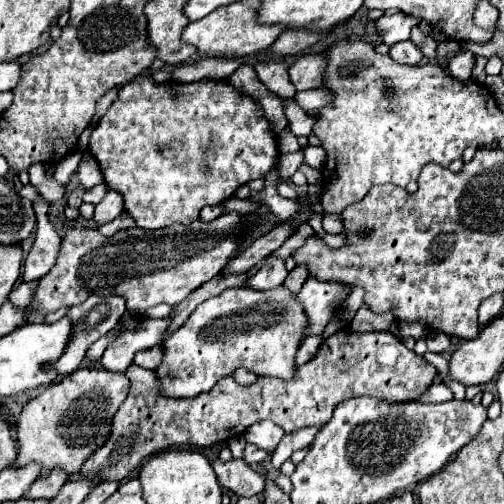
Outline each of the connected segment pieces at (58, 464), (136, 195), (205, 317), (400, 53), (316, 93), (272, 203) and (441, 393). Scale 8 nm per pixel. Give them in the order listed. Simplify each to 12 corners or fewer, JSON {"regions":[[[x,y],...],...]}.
{"regions":[[[79,368],[19,416],[15,466],[77,474],[129,378]],[[139,76],[89,136],[143,230],[277,166],[227,80]],[[285,286],[229,288],[163,342],[159,392],[247,368],[291,380],[309,318]],[[411,40],[391,46],[397,64],[417,66],[423,52]],[[327,90],[297,92],[295,100],[305,112],[317,114],[333,96]],[[279,174],[265,178],[265,190],[251,194],[263,200],[283,222],[299,210],[297,200],[281,198],[275,190]],[[433,384],[421,402],[445,402],[453,392],[445,384]]]}

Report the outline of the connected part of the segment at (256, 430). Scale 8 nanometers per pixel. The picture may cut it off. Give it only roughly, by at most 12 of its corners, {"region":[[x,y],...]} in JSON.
{"region":[[271,420],[255,422],[243,436],[269,450],[281,442],[283,432]]}

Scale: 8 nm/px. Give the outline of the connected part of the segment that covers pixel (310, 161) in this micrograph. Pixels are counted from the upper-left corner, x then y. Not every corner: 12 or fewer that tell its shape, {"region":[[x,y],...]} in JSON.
{"region":[[321,146],[305,150],[305,164],[323,170],[325,150]]}

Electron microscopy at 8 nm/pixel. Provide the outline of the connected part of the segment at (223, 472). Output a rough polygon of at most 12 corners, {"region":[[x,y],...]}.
{"region":[[215,460],[219,484],[257,496],[265,478],[243,460]]}

